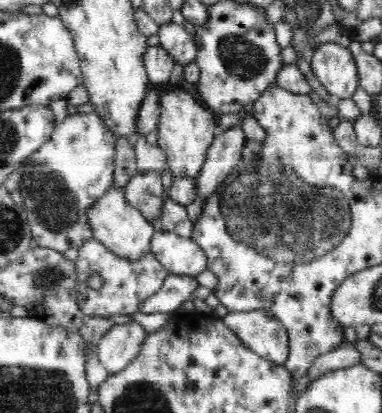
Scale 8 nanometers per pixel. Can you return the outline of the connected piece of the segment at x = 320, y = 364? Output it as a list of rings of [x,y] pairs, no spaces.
[[[343,343],[337,349],[328,354],[320,355],[308,369],[310,381],[319,379],[321,374],[329,371],[337,371],[351,364],[359,364],[361,361],[360,353],[349,343]]]

